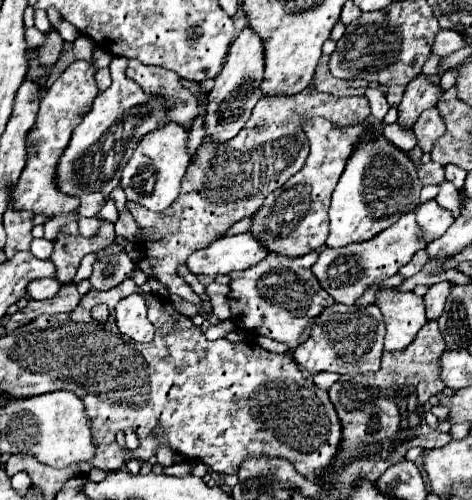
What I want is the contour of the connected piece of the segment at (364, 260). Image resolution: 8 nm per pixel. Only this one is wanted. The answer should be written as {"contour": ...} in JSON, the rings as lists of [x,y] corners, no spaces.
{"contour":[[[408,212],[406,216],[400,216],[396,224],[386,228],[386,232],[380,232],[378,236],[362,242],[362,244],[348,244],[346,248],[326,248],[322,250],[320,258],[312,266],[312,272],[316,274],[320,286],[336,300],[346,306],[356,304],[356,300],[364,294],[364,290],[372,284],[378,284],[390,276],[394,276],[404,264],[412,260],[416,250],[426,248],[426,240],[422,240],[422,228],[416,224],[414,212]]]}

